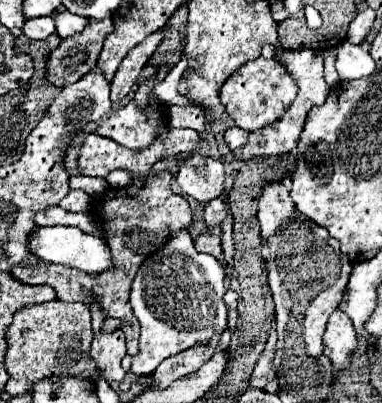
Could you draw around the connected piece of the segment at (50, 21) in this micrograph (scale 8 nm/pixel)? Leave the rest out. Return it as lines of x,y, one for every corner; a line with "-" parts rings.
42,16
42,18
30,18
30,20
26,20
22,30
24,30
24,34
30,40
44,40
50,34
56,32
56,26
54,26
54,18
52,16

